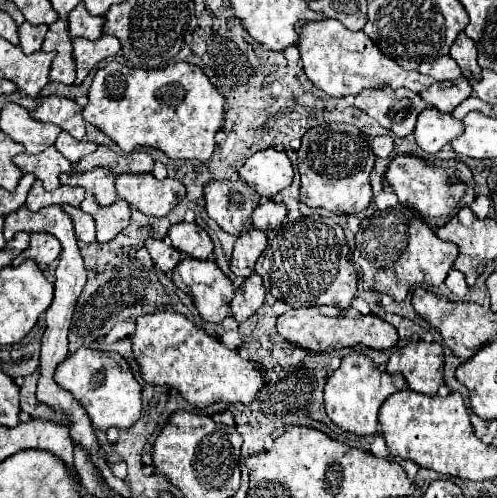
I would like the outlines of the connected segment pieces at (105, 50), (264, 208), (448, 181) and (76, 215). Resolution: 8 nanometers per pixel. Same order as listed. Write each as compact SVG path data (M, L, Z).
M103 35L97 41L75 37L75 39L71 39L71 43L73 43L73 61L75 61L75 69L77 69L75 85L81 85L83 79L89 75L89 71L99 61L103 61L111 55L117 55L121 51L117 37L111 37L111 35Z
M265 201L261 203L255 211L253 211L253 229L259 229L259 231L269 231L269 229L275 229L281 225L281 221L285 219L287 215L287 209L283 203L275 203L275 201Z
M397 155L391 161L385 177L387 183L393 187L395 195L399 197L399 203L417 211L421 219L433 229L443 227L461 207L471 205L471 201L475 199L471 169L461 161L453 161L451 167L443 169L443 167L427 165L423 159L411 155Z
M63 205L65 213L71 217L73 221L73 229L75 229L75 237L83 243L93 243L95 241L95 225L93 225L93 217L89 217L87 213L83 213L79 207L71 207L71 205Z

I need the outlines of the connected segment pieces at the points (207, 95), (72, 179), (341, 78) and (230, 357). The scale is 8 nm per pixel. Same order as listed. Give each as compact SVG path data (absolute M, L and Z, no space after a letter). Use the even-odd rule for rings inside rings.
M111 61L107 67L99 69L91 87L89 87L89 103L83 109L83 117L87 123L103 131L121 151L131 153L137 147L155 147L163 151L169 159L199 159L209 161L215 151L215 133L223 125L223 105L225 99L211 85L207 75L189 63L175 63L165 69L133 69L125 67L117 61Z
M93 169L87 173L63 173L59 181L61 185L69 185L69 187L83 187L85 191L93 193L97 203L103 207L117 201L115 173L109 169Z
M337 19L297 23L297 33L305 75L317 89L325 91L331 97L359 95L363 89L383 89L383 87L391 89L407 87L419 93L433 83L431 77L421 75L419 71L401 69L395 61L385 57L363 31L349 31Z
M157 311L153 315L139 317L131 343L143 381L175 387L181 397L197 409L205 409L217 401L249 405L263 387L263 373L257 363L251 363L237 351L227 349L221 341L195 327L177 311Z

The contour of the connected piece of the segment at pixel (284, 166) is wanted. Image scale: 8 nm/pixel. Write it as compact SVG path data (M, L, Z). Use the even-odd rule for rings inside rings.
M269 147L251 155L239 169L239 177L249 187L253 187L263 199L271 199L273 195L291 185L293 167L285 151Z

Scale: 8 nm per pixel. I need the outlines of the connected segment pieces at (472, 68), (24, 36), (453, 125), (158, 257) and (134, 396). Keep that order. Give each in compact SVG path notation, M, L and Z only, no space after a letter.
M461 33L461 35L455 39L449 55L451 55L451 57L457 61L457 65L461 67L463 77L467 77L467 79L479 79L479 77L481 77L481 69L479 69L479 65L477 65L477 49L475 49L473 41L469 41L469 37L467 37L465 33Z
M23 23L19 25L19 39L21 39L21 49L25 55L31 55L35 51L41 49L41 43L45 39L45 33L47 33L47 25L31 25L31 23Z
M437 109L421 111L417 119L417 127L413 131L417 145L431 155L441 151L443 145L451 143L461 133L463 133L463 123L453 119L451 115L439 113Z
M147 239L147 241L145 241L145 249L149 251L151 259L155 261L155 265L157 265L163 273L173 271L175 265L179 263L179 253L177 253L177 249L173 249L173 247L167 245L165 241Z
M81 347L57 367L55 381L83 405L93 429L127 429L141 415L141 385L135 381L129 363L119 353L105 353Z

